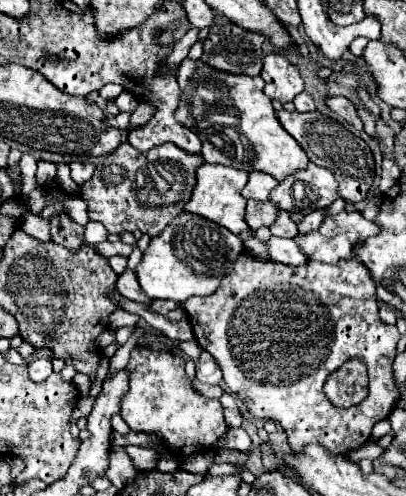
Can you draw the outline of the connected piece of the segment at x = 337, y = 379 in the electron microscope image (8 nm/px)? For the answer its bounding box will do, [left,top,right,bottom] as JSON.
[324,359,368,407]

